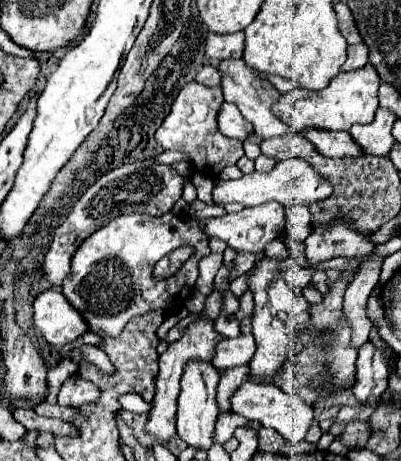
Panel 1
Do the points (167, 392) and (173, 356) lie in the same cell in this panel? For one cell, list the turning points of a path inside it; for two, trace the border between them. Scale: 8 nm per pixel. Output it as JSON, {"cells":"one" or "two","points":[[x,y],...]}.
{"cells":"one","points":[[178,362]]}

